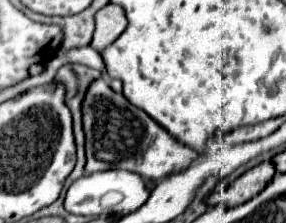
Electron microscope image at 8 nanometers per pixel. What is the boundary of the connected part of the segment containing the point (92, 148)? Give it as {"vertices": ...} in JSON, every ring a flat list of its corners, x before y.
{"vertices":[[105,78,95,80,85,94,83,128,87,138,85,140,87,174,121,168,157,182,161,178,167,178,169,174,185,170,201,156,197,150,177,142,165,128,161,128,143,110,129,104,129,100,123,94,115,94,105,82]]}

